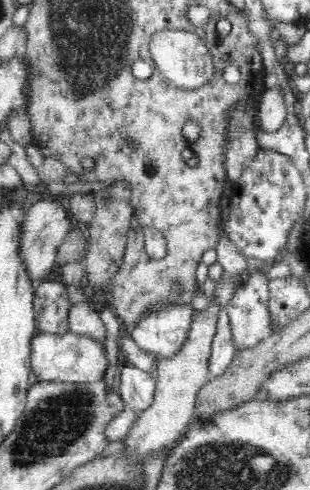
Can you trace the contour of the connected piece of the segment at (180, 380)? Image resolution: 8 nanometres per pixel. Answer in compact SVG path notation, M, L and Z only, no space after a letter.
M225 278L218 281L214 298L209 301L209 306L204 311L195 311L193 324L189 338L185 346L177 352L177 356L162 360L158 366L156 378L156 391L154 402L147 408L137 413L138 418L129 430L123 444L136 460L143 460L151 452L157 452L159 448L167 448L180 440L186 432L195 412L195 398L201 388L209 381L209 355L212 345L212 338L215 332L215 323L218 319L219 310L225 310L225 306L231 295L235 292L237 284L232 278Z

